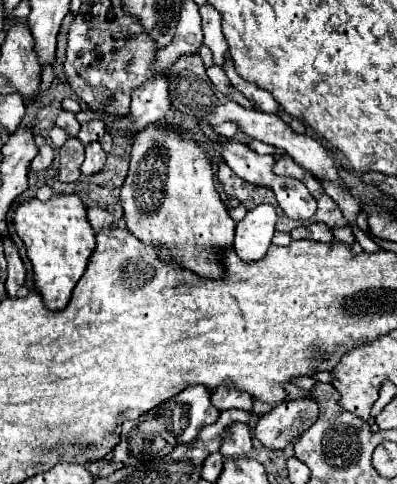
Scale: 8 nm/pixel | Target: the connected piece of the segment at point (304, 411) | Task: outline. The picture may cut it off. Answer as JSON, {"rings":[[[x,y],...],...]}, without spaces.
{"rings":[[[314,399],[282,401],[258,419],[254,435],[268,449],[284,449],[286,443],[298,439],[316,421],[316,415],[318,403]]]}

